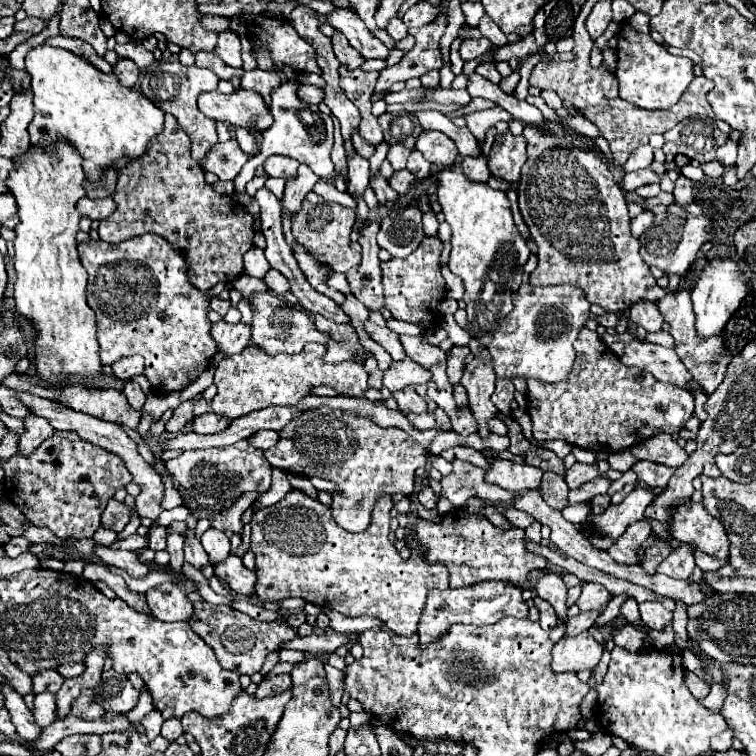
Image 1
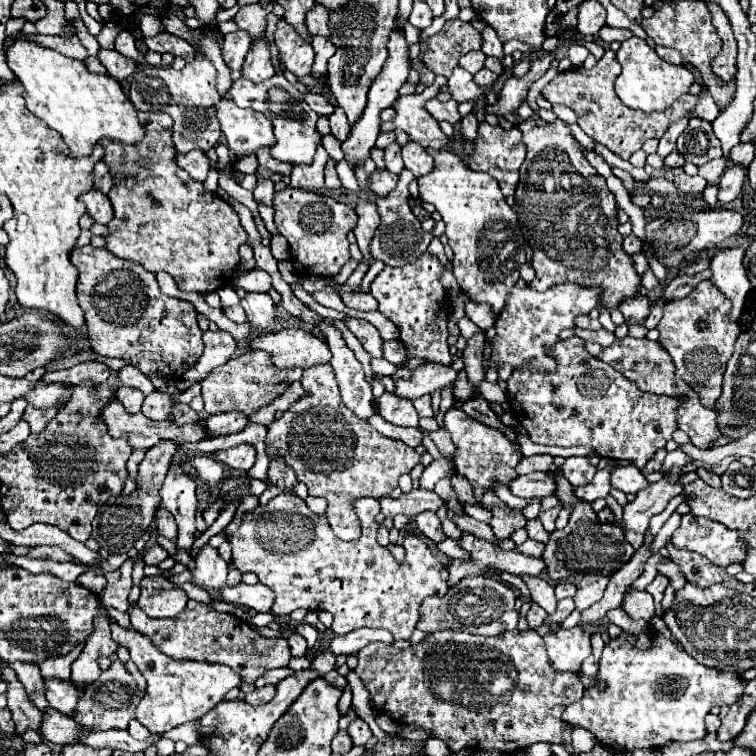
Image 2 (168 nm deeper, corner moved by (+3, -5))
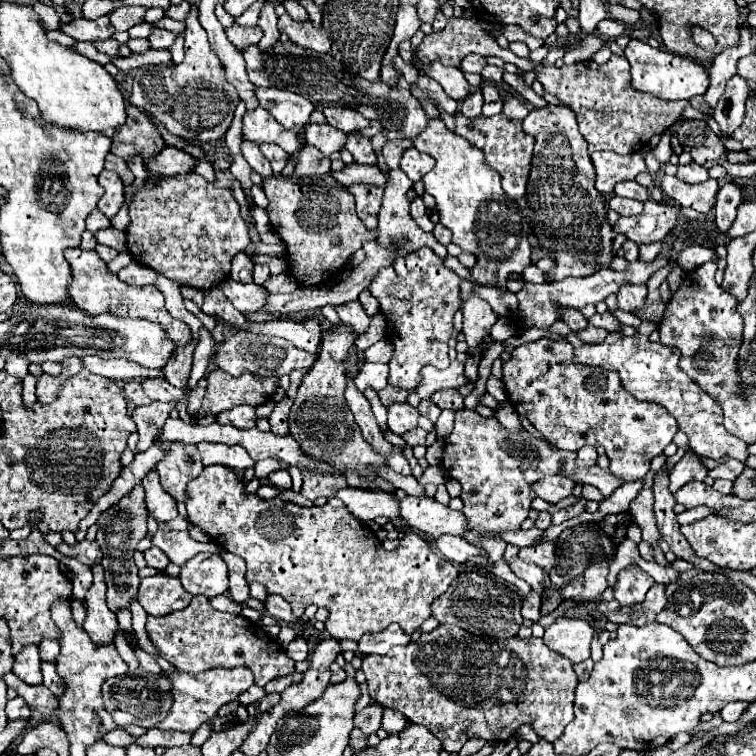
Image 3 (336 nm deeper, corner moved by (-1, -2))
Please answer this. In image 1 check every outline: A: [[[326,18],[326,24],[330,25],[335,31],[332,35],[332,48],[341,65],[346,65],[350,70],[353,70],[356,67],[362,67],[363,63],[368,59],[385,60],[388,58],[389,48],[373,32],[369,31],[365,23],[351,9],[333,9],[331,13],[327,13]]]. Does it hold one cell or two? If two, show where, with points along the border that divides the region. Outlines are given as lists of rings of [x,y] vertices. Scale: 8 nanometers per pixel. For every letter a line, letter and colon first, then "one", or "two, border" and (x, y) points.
A: two, border (335, 31), (338, 30), (366, 59)

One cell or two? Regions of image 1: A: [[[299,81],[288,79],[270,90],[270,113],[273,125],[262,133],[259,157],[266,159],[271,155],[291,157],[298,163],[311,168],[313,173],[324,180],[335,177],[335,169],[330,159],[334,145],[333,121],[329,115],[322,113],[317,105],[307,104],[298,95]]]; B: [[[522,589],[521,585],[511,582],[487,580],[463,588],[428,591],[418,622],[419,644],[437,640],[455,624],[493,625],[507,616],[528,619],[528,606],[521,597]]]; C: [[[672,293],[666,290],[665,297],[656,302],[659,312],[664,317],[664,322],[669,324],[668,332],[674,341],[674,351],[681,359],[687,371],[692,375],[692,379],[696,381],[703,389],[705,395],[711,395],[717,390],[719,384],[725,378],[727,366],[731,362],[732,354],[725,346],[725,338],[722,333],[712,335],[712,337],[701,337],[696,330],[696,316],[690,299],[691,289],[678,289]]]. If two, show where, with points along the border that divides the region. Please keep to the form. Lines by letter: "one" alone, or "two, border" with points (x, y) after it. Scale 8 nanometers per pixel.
A: one
B: one
C: one

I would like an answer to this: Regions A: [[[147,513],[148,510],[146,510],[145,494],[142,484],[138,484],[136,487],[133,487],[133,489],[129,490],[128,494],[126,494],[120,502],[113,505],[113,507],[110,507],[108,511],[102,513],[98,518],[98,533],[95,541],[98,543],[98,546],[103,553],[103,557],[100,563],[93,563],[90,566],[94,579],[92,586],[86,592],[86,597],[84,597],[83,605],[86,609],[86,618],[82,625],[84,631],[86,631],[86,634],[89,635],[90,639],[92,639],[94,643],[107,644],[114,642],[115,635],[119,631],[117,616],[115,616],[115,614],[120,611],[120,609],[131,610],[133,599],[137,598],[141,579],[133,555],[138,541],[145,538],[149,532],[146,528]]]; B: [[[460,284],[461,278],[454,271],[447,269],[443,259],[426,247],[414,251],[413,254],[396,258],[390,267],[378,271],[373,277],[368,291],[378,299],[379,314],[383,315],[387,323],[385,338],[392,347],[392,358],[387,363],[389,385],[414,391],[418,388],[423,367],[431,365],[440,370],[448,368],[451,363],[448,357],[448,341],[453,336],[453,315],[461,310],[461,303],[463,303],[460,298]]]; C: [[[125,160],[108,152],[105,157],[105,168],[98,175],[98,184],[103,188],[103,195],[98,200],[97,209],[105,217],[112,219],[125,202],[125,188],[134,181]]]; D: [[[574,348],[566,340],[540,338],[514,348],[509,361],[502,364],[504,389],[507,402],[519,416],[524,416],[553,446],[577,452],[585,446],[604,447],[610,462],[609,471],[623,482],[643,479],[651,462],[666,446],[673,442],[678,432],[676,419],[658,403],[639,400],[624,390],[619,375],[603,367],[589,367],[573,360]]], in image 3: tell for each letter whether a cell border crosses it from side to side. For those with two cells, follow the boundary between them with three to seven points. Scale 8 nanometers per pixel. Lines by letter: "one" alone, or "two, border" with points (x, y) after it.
A: two, border (101, 563), (106, 585), (105, 602), (115, 613)
B: one
C: two, border (105, 169), (113, 170), (125, 187)
D: one

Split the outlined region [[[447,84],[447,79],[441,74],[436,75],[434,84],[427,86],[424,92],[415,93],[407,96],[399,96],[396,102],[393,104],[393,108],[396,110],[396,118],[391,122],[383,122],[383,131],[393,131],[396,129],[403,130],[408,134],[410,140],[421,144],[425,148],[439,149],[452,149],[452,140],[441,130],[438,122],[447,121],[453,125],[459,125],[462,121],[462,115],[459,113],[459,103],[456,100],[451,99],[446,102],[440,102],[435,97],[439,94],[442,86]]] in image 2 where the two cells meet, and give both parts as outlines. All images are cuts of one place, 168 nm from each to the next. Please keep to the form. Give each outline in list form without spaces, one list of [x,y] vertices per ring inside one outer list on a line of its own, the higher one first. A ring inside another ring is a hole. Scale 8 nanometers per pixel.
[[[441,74],[436,75],[434,84],[427,86],[424,92],[407,96],[399,96],[393,104],[396,118],[391,122],[383,122],[383,131],[403,130],[410,140],[425,148],[452,149],[452,140],[441,130],[438,122],[430,111],[425,108],[425,102],[435,98],[447,79]]]
[[[435,97],[425,102],[425,108],[430,111],[437,122],[446,120],[450,124],[459,125],[459,122],[462,121],[462,115],[459,113],[459,103],[456,103],[454,99],[440,102]]]

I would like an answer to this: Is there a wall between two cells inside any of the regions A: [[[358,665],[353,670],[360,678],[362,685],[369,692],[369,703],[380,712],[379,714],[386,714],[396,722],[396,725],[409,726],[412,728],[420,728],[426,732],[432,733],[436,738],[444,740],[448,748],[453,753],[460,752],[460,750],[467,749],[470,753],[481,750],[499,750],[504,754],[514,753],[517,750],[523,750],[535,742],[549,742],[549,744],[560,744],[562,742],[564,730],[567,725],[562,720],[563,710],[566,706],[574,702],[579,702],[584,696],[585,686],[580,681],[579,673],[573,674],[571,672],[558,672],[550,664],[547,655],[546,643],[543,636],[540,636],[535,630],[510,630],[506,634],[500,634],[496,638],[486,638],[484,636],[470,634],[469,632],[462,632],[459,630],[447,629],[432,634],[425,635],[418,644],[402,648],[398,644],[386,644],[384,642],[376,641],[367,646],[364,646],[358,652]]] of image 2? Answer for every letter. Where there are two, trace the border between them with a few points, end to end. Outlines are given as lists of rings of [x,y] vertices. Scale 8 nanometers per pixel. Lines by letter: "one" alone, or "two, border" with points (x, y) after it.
A: one

